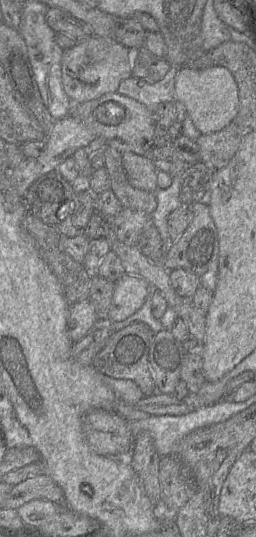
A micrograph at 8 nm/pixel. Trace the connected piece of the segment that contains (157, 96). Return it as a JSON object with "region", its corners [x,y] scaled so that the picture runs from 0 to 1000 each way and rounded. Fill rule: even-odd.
{"region":[[[668,121],[645,143],[602,156],[512,142],[465,156],[457,171],[527,184],[598,209],[625,192],[684,186],[684,149],[703,127]]]}

